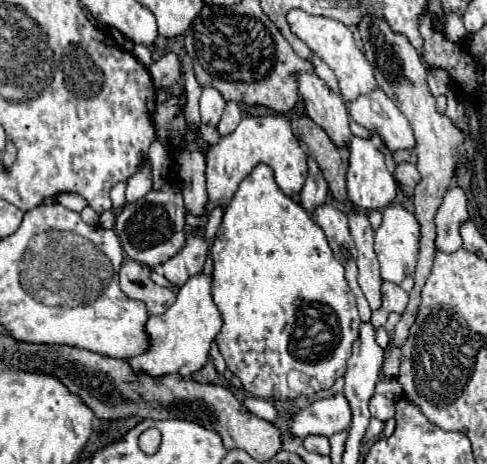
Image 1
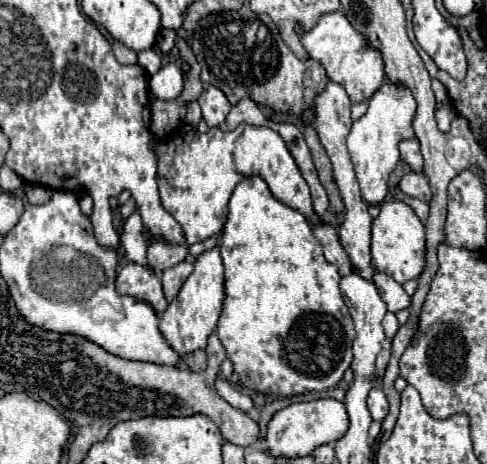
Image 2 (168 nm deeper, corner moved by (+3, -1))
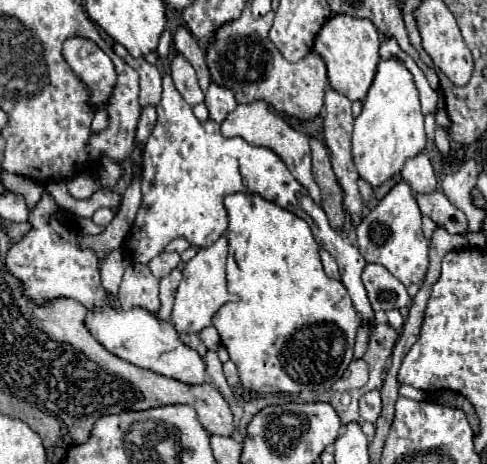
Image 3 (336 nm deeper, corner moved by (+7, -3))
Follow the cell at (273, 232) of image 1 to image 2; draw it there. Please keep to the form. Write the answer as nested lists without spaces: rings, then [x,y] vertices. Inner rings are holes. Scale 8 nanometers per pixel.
[[[250,175],[250,177],[244,177],[232,197],[230,197],[230,213],[228,213],[228,219],[226,219],[226,225],[222,229],[222,237],[220,237],[220,255],[222,255],[222,263],[224,263],[224,303],[222,303],[222,313],[220,313],[220,319],[218,319],[218,327],[216,327],[216,333],[226,349],[226,357],[232,361],[234,365],[234,371],[240,375],[240,385],[242,387],[248,387],[248,389],[254,389],[258,393],[274,393],[274,395],[280,395],[280,397],[290,397],[290,395],[300,395],[300,393],[308,393],[308,391],[326,391],[330,387],[336,387],[338,381],[342,379],[344,371],[350,367],[350,361],[352,361],[352,351],[350,351],[350,345],[352,345],[352,339],[354,339],[354,325],[352,325],[352,317],[348,313],[348,307],[340,295],[340,273],[336,269],[336,265],[328,263],[322,249],[320,249],[320,241],[314,237],[312,233],[312,227],[310,223],[306,221],[306,217],[280,203],[268,189],[266,181],[260,177],[260,175]]]

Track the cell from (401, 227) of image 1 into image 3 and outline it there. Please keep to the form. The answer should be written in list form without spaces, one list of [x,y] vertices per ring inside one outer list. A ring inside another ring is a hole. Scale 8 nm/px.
[[[400,181],[356,227],[356,245],[366,263],[384,265],[402,285],[422,285],[428,271],[428,241],[422,235],[422,213],[406,181]]]

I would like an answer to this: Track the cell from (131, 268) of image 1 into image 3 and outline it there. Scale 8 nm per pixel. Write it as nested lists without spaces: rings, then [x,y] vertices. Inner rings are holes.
[[[140,263],[128,265],[120,285],[120,301],[122,309],[142,307],[150,313],[156,313],[160,309],[158,279],[150,273],[146,265]]]

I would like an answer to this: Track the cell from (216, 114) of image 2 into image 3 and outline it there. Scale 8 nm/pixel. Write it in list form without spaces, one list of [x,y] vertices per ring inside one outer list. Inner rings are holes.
[[[210,83],[210,89],[206,91],[206,107],[210,111],[210,117],[218,123],[224,121],[224,117],[236,109],[234,91],[228,87],[220,87],[216,83]]]

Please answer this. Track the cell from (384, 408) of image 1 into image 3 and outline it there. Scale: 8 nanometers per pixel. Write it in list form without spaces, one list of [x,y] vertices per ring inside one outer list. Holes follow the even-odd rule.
[[[370,391],[360,399],[360,417],[362,417],[362,421],[376,423],[378,415],[380,415],[380,409],[382,409],[380,391]]]

